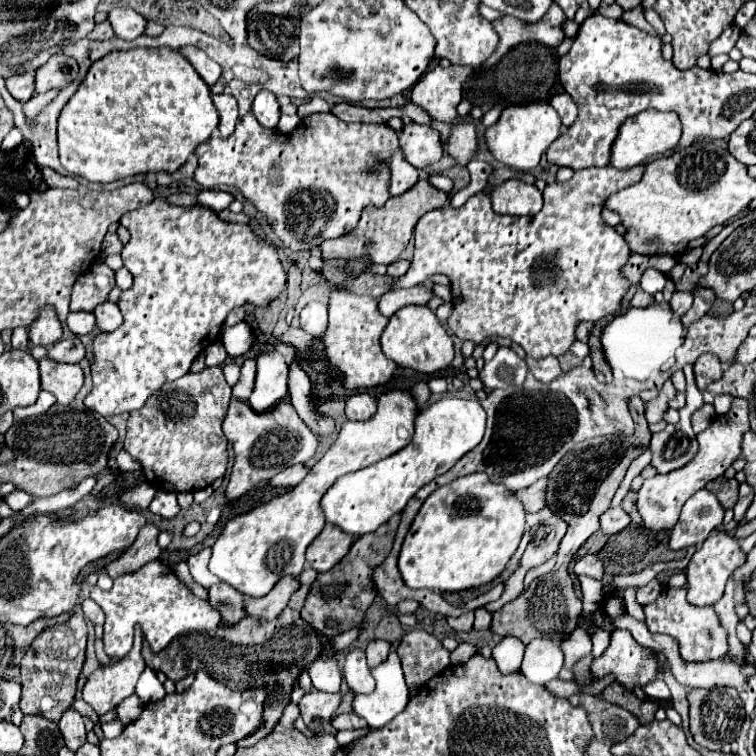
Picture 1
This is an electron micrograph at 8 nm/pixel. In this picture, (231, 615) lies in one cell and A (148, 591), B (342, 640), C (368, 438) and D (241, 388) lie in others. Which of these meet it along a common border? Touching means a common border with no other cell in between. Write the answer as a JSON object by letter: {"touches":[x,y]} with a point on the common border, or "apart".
{"A":{"touches":[216,609]},"B":"apart","C":{"touches":[233,587]},"D":"apart"}

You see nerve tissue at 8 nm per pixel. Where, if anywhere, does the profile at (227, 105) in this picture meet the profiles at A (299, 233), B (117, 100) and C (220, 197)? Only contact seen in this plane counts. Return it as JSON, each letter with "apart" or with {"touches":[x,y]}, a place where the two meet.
{"A":{"touches":[231,133]},"B":{"touches":[217,111]},"C":"apart"}

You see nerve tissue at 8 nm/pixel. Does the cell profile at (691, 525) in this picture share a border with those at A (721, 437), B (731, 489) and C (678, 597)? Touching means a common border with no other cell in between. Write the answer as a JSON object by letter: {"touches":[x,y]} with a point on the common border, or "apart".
{"A":{"touches":[683,507]},"B":{"touches":[716,497]},"C":"apart"}

